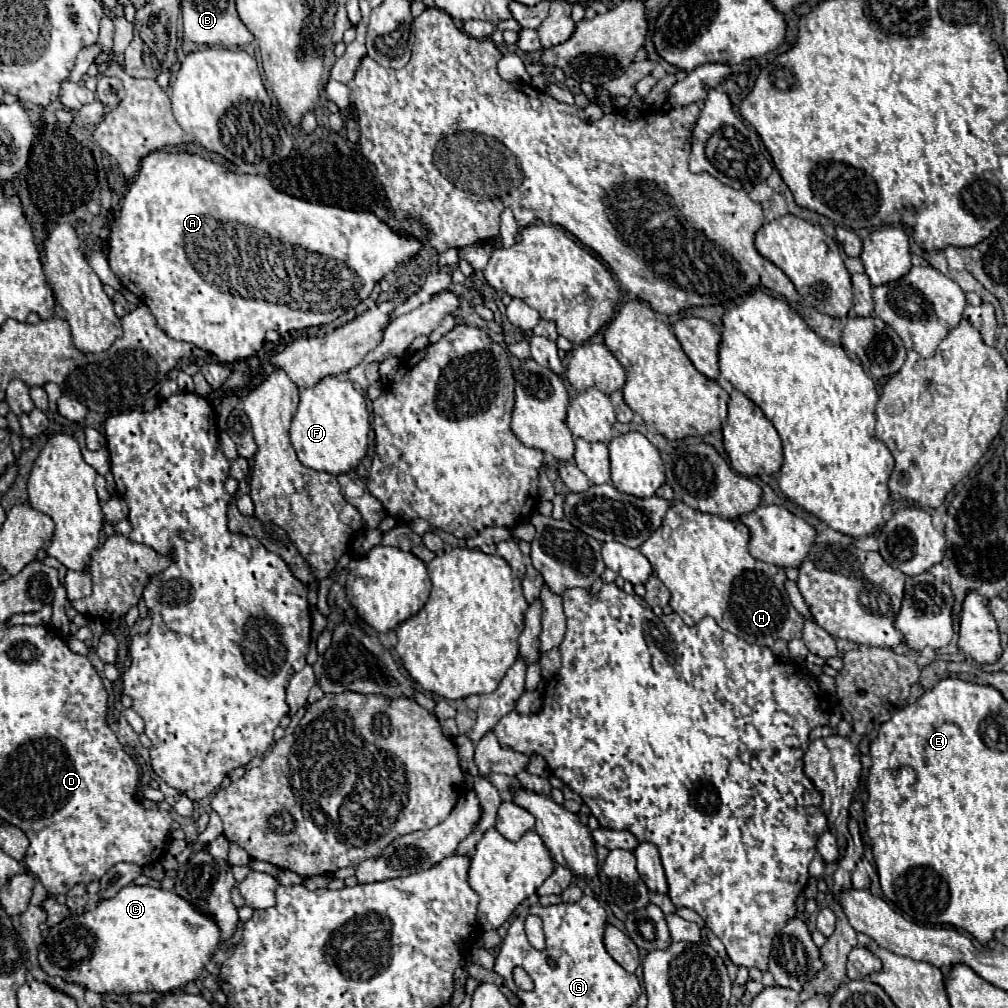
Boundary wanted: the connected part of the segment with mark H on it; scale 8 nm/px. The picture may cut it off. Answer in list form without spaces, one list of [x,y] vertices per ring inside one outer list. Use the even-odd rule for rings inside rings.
[[[674,499],[672,507],[664,517],[664,523],[648,537],[648,541],[642,543],[640,551],[652,563],[656,577],[670,589],[672,593],[670,607],[674,609],[674,613],[678,613],[684,619],[686,625],[696,625],[700,619],[710,615],[716,619],[720,627],[734,633],[736,637],[766,647],[772,647],[776,639],[790,641],[802,637],[804,617],[796,613],[796,609],[788,599],[788,593],[784,589],[784,581],[786,581],[784,569],[754,559],[748,553],[748,541],[750,541],[750,531],[742,523],[722,519],[710,513],[700,513]]]

